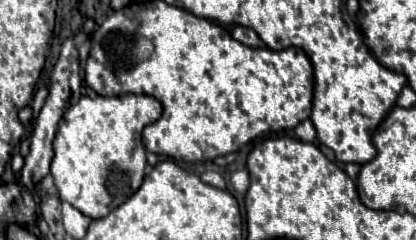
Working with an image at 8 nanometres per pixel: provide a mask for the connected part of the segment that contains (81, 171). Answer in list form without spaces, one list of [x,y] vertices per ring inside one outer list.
[[[125,94],[125,96],[111,96],[111,98],[105,98],[105,96],[98,95],[97,98],[90,98],[89,96],[82,96],[81,100],[76,104],[70,104],[66,106],[63,114],[63,118],[59,120],[59,126],[57,126],[57,134],[55,134],[55,140],[53,140],[53,160],[51,160],[51,176],[55,180],[55,186],[57,186],[57,192],[59,192],[59,198],[63,202],[69,202],[73,208],[77,208],[81,214],[89,216],[89,218],[103,218],[107,216],[113,208],[117,208],[119,204],[123,204],[129,196],[133,196],[133,192],[137,192],[137,188],[141,186],[143,182],[143,176],[145,176],[145,166],[147,166],[147,160],[145,160],[145,146],[143,146],[143,140],[141,140],[141,130],[155,122],[157,118],[161,116],[161,104],[157,98],[153,96],[137,96],[137,94]]]

